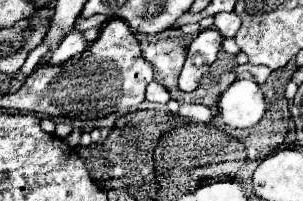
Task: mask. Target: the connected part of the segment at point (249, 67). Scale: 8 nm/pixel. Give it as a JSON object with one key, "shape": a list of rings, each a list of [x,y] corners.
{"shape":[[[244,64],[244,66],[238,66],[236,68],[236,72],[246,72],[246,74],[250,74],[252,78],[254,78],[254,82],[256,84],[264,84],[266,82],[266,78],[270,76],[270,68],[268,66],[254,66],[254,64]]]}

